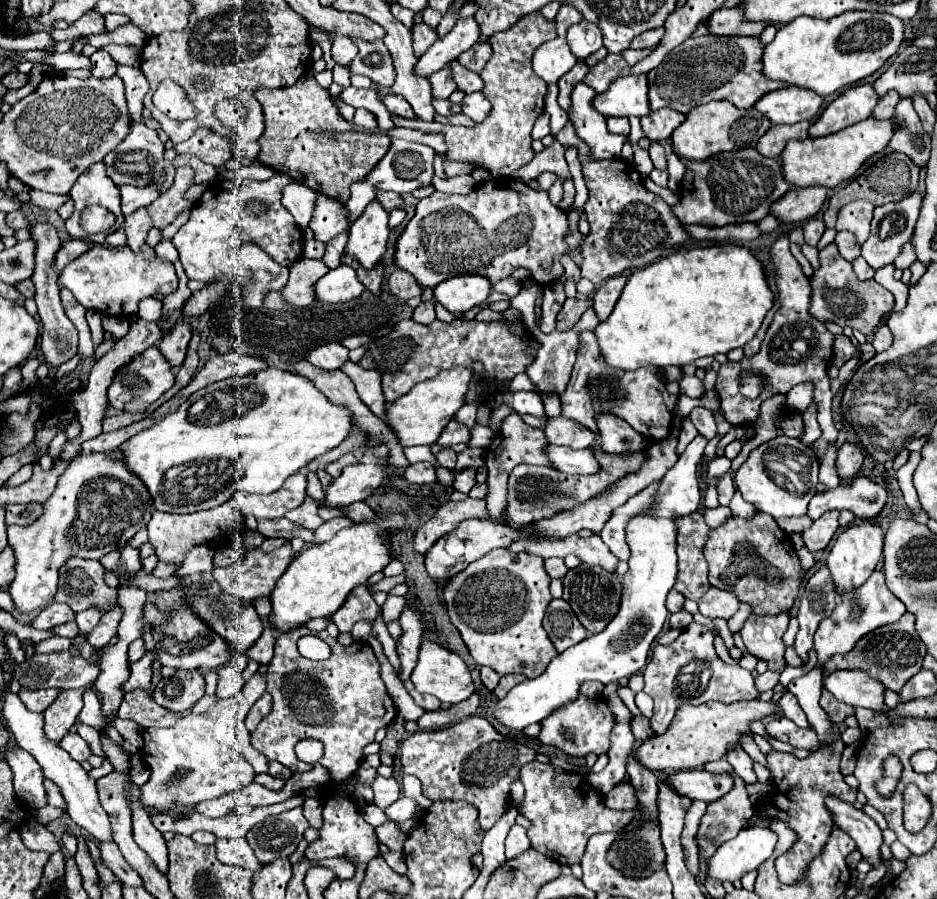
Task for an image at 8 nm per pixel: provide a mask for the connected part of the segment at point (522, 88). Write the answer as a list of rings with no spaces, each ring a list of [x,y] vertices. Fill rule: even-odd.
[[[532,12],[530,16],[524,16],[514,28],[506,32],[498,32],[498,36],[492,36],[488,40],[494,54],[488,60],[486,68],[480,72],[480,78],[484,80],[482,94],[486,94],[486,98],[490,100],[492,110],[490,116],[484,122],[476,124],[474,128],[458,128],[450,124],[422,122],[418,118],[406,120],[406,118],[392,116],[394,124],[422,130],[426,134],[444,134],[448,146],[448,152],[442,154],[444,160],[474,164],[492,172],[494,178],[508,178],[514,170],[526,166],[536,154],[532,150],[530,132],[536,118],[542,114],[546,84],[532,70],[532,54],[540,44],[552,38],[556,38],[554,22],[544,20],[540,12]]]

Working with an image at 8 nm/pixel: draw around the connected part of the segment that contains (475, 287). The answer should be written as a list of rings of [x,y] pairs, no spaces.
[[[456,276],[438,284],[438,288],[434,288],[434,298],[448,312],[460,314],[478,304],[484,304],[490,288],[492,284],[482,276]]]

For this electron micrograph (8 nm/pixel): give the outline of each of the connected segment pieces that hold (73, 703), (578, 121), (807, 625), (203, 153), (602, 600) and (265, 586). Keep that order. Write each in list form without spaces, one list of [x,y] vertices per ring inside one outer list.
[[[64,690],[58,698],[42,712],[44,714],[44,732],[52,742],[60,742],[70,728],[74,726],[82,710],[82,690]]]
[[[576,84],[568,116],[574,122],[578,136],[590,146],[594,158],[620,158],[624,136],[614,136],[606,130],[606,118],[590,104],[594,96],[596,92],[588,84]]]
[[[820,566],[800,588],[800,610],[798,622],[800,632],[796,636],[794,648],[802,662],[808,662],[808,650],[812,648],[812,638],[818,628],[818,622],[824,620],[836,606],[836,586],[830,576],[828,566]]]
[[[198,128],[188,140],[176,144],[174,150],[178,154],[190,152],[190,154],[198,156],[200,160],[204,160],[206,164],[212,164],[218,168],[234,156],[232,154],[232,140],[226,136],[218,136],[210,128]]]
[[[580,564],[578,568],[568,570],[568,574],[562,578],[564,582],[564,600],[572,606],[574,614],[582,622],[582,626],[588,630],[588,634],[598,634],[602,632],[610,620],[618,614],[620,600],[622,600],[622,584],[616,574],[606,572],[600,566],[588,566]]]
[[[286,542],[282,548],[278,548],[274,552],[266,552],[266,554],[260,548],[252,548],[252,550],[248,550],[248,554],[242,562],[238,562],[234,566],[226,566],[226,568],[214,568],[214,578],[220,584],[220,588],[226,590],[230,596],[252,602],[258,596],[270,596],[276,580],[284,574],[290,560],[292,560],[290,542]]]

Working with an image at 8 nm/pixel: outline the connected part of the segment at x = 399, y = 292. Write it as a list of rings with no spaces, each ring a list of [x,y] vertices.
[[[398,270],[388,278],[386,286],[388,286],[390,294],[398,296],[402,302],[406,302],[406,300],[416,298],[416,296],[422,294],[422,288],[418,288],[416,280],[414,280],[410,274],[406,274],[406,272],[398,272]]]

